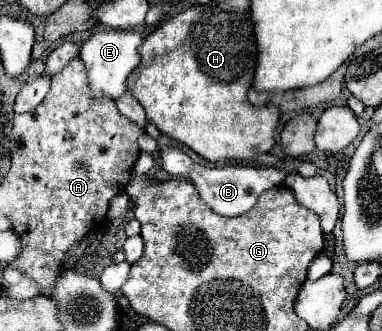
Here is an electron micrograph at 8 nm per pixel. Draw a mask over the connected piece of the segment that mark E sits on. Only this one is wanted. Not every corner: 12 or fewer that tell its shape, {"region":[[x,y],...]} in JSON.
{"region":[[105,29],[81,47],[93,97],[119,99],[139,65],[137,31]]}

